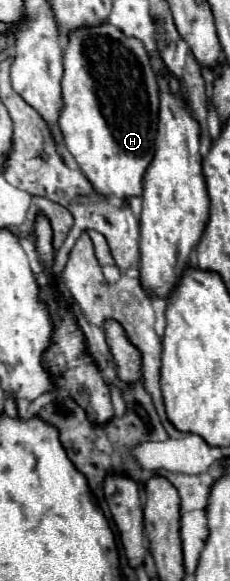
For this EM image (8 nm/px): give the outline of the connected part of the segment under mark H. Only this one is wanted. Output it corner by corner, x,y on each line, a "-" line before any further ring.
111,23
79,27
67,35
63,69
63,109
59,113
59,127
67,151
73,155
79,169
89,175
89,181
101,195
115,195
119,199
141,195
141,175
145,175
145,167
149,167
149,159
153,159
153,135
157,133
159,103
155,75
149,67
149,55
143,43
135,37
127,37

